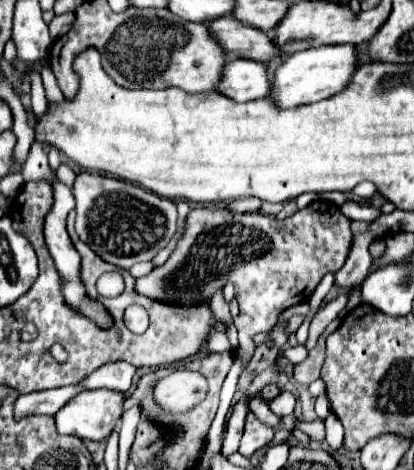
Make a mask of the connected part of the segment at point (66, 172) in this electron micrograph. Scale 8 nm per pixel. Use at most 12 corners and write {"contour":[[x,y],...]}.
{"contour":[[62,163],[56,177],[72,187],[74,169]]}

